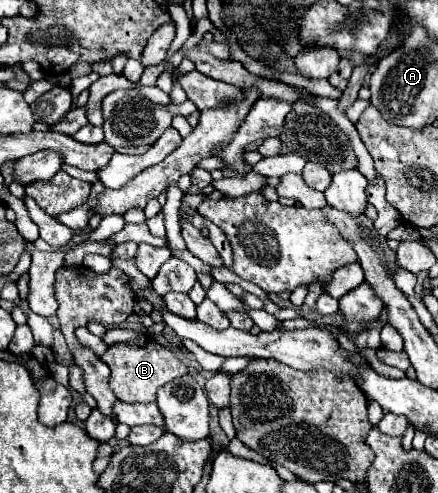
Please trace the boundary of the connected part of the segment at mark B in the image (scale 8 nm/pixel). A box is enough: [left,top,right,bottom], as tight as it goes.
[100,335,188,403]

